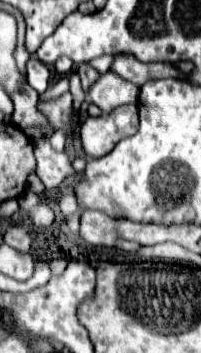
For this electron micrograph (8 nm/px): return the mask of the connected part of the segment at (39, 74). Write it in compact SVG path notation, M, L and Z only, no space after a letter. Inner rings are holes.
M39 59L27 61L27 79L29 79L29 85L37 93L43 93L49 87L49 77L51 77L51 73L49 73L45 63L41 63Z

